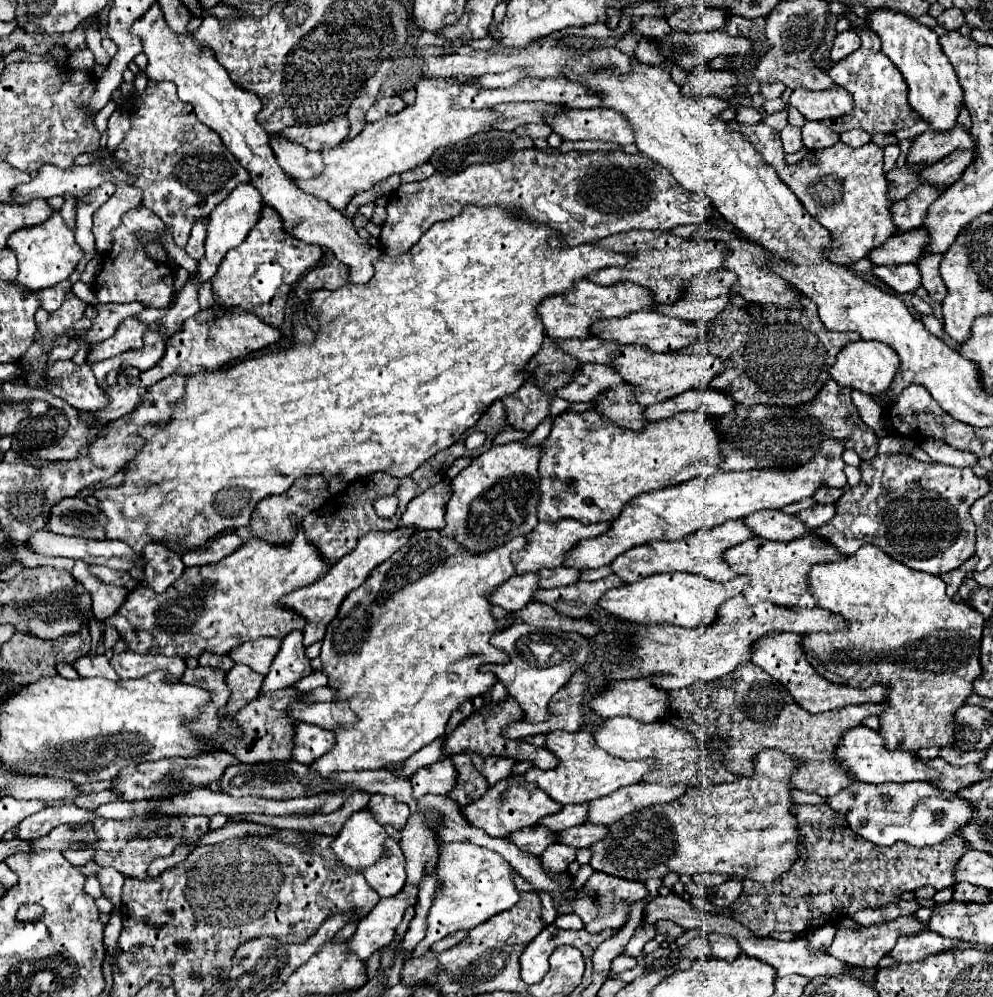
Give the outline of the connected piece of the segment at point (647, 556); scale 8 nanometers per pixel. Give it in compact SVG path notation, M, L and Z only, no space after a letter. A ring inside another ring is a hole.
M730 520L730 522L724 522L710 530L692 532L690 536L676 540L676 542L652 542L652 544L648 542L648 544L636 546L636 548L620 554L618 560L612 562L612 570L626 584L638 582L646 576L660 574L660 572L694 572L694 574L702 574L714 582L728 582L728 580L734 580L738 576L738 572L732 572L732 568L728 568L728 564L724 564L724 552L748 538L752 538L752 530L744 524L744 520Z

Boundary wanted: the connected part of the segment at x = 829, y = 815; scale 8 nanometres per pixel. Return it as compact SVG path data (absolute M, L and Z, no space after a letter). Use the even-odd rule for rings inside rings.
M828 804L822 806L794 806L792 812L798 818L798 830L800 830L800 856L792 864L784 876L776 878L774 882L760 884L756 880L742 880L742 894L734 902L734 910L738 912L736 920L740 920L744 926L748 926L756 936L764 938L772 930L778 932L794 932L794 934L806 934L810 930L816 930L826 924L836 924L844 916L852 916L858 910L864 908L882 908L886 904L892 904L900 900L904 892L914 892L920 886L932 886L936 890L952 888L956 878L956 864L964 852L970 850L970 844L962 840L960 836L948 838L944 844L928 846L928 848L912 848L910 844L896 844L892 848L880 848L876 844L868 844L868 840L860 840L856 832L844 824L844 816L840 812L832 812Z

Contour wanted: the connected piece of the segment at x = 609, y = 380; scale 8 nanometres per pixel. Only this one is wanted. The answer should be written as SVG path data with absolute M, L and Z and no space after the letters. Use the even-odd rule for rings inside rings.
M584 364L576 378L556 394L570 402L592 402L600 392L618 384L624 384L624 378L616 374L612 364Z

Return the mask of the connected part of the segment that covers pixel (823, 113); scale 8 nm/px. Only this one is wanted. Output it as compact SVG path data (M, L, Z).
M796 88L790 96L790 106L798 108L798 112L806 120L826 120L826 118L840 118L834 114L852 114L852 96L844 88L830 88L830 90L804 90Z

